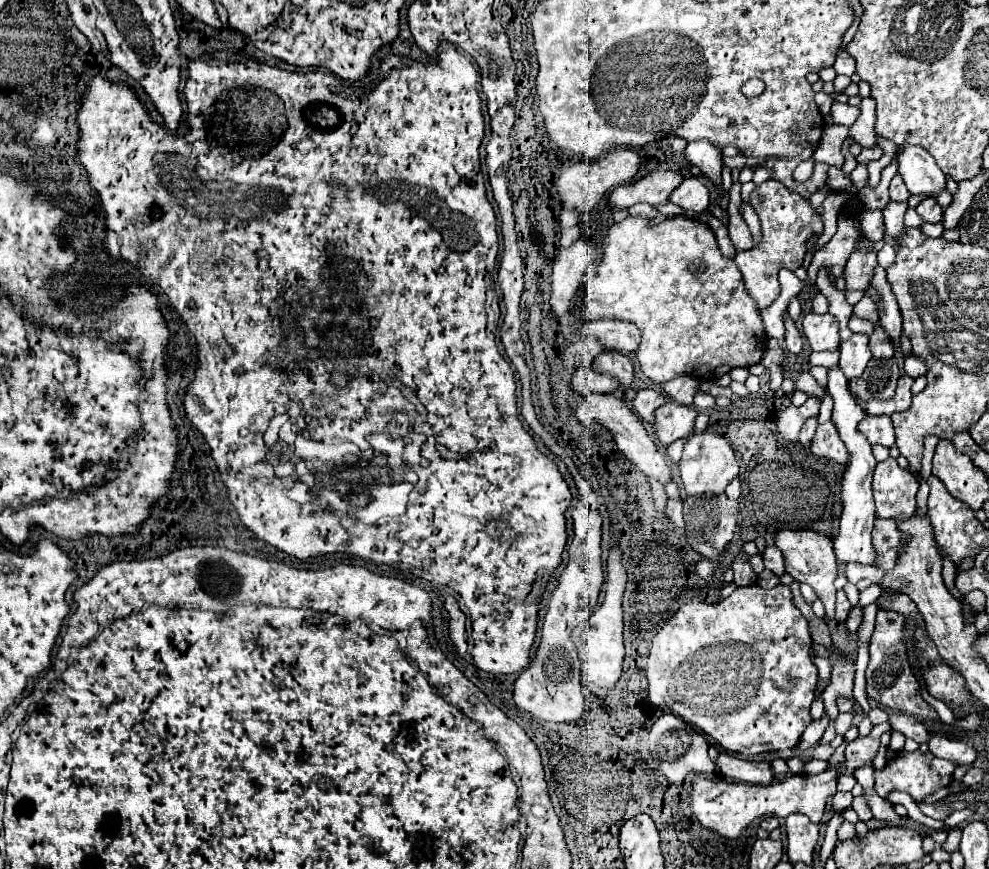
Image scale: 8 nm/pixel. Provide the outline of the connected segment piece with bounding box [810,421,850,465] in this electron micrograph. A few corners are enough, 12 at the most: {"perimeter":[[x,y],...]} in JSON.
{"perimeter":[[834,423],[818,425],[814,455],[846,465],[850,459]]}

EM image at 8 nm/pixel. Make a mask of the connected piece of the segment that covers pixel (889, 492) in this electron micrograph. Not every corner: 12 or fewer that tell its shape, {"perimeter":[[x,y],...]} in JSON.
{"perimeter":[[894,457],[874,471],[876,517],[910,519],[920,483]]}

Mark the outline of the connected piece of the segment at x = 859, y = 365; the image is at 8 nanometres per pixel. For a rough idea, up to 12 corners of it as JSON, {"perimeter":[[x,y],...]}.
{"perimeter":[[868,335],[840,343],[840,367],[848,379],[860,377],[872,355]]}

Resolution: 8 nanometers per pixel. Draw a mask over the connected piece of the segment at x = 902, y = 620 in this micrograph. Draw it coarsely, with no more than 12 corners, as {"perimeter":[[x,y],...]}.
{"perimeter":[[878,609],[868,697],[940,721],[920,693],[904,643],[906,617]]}

